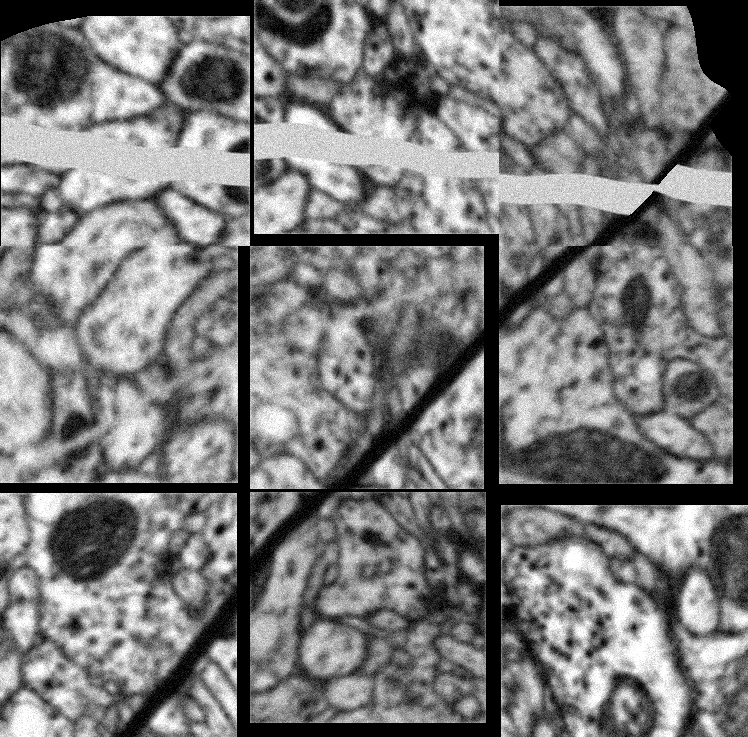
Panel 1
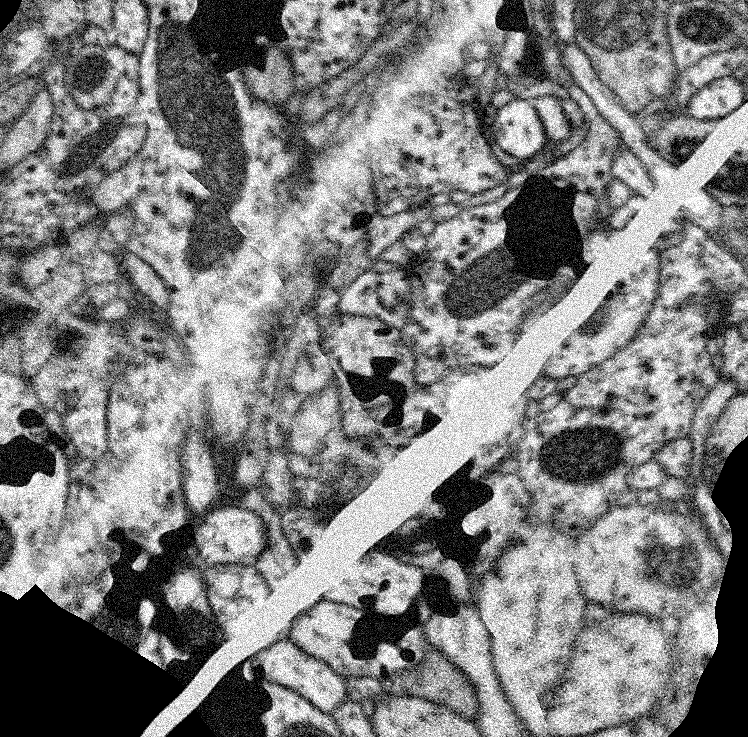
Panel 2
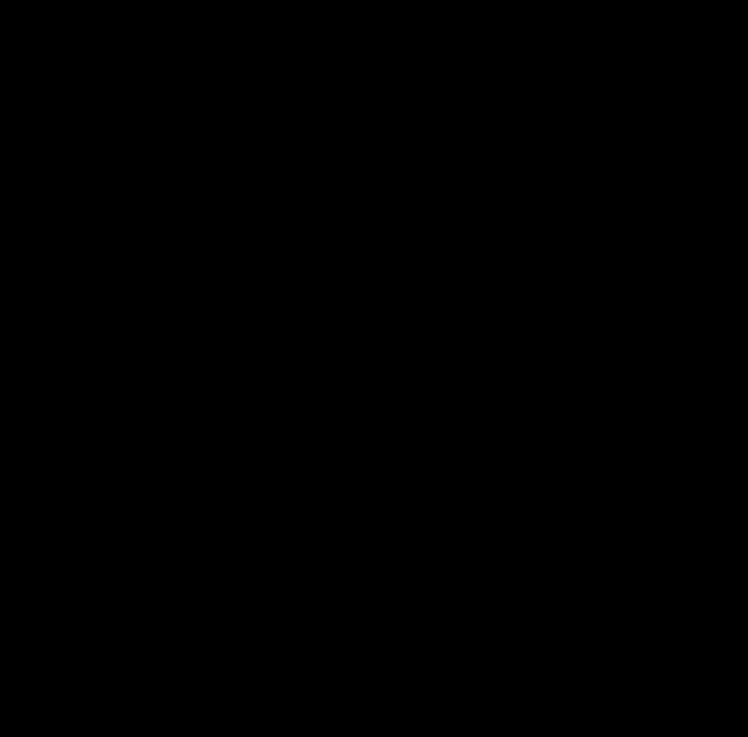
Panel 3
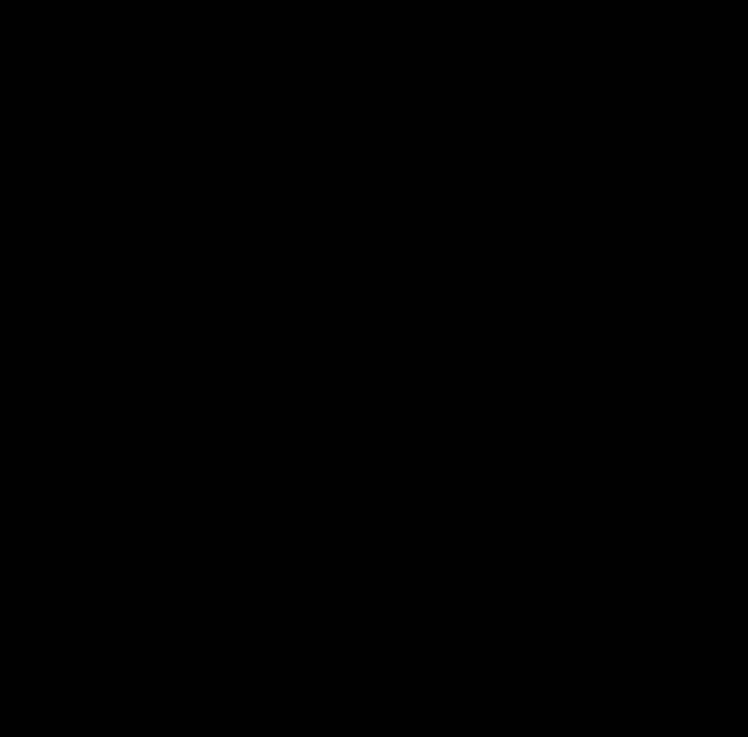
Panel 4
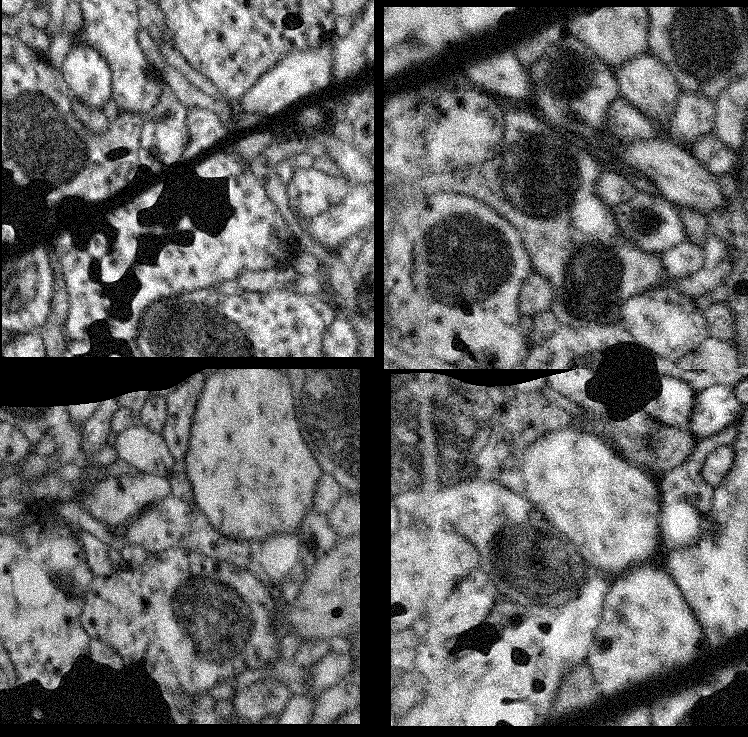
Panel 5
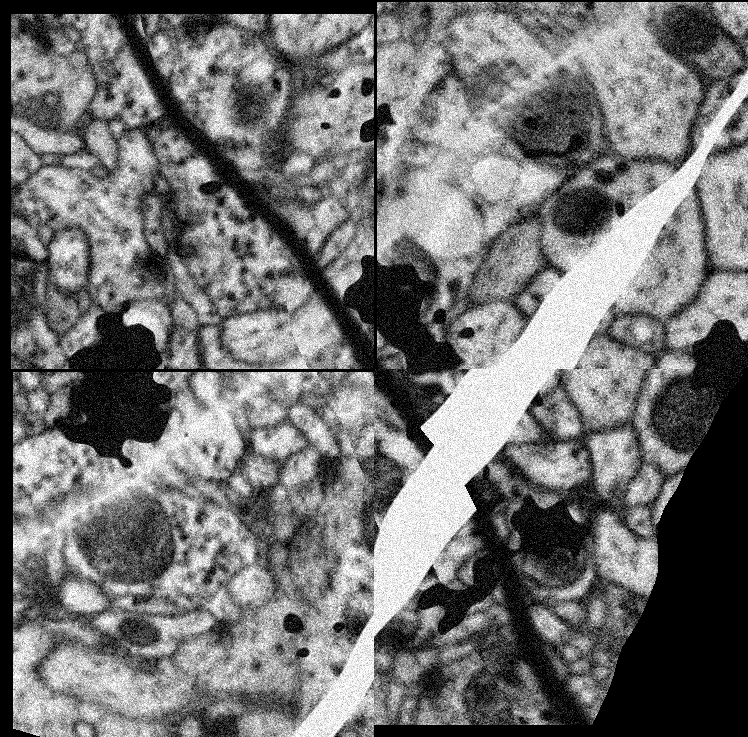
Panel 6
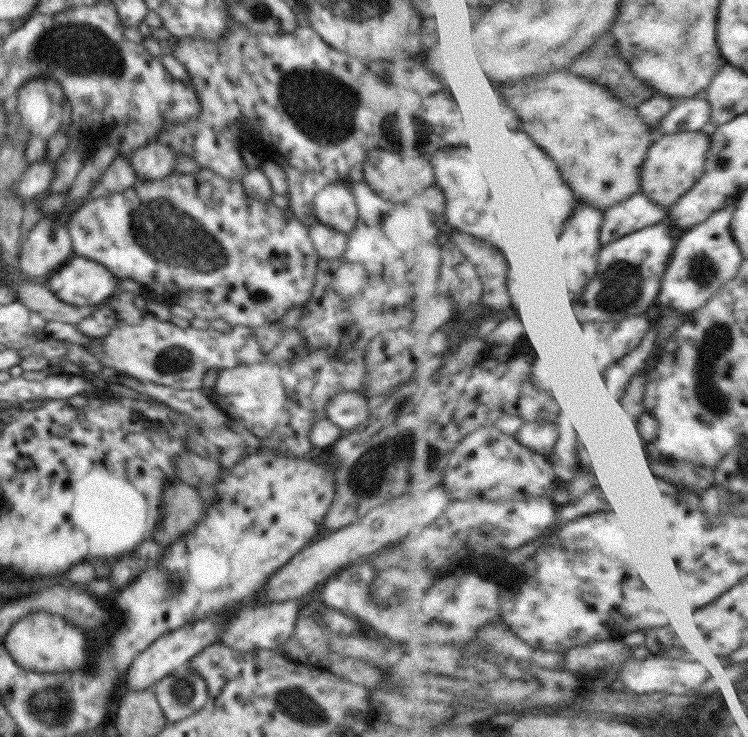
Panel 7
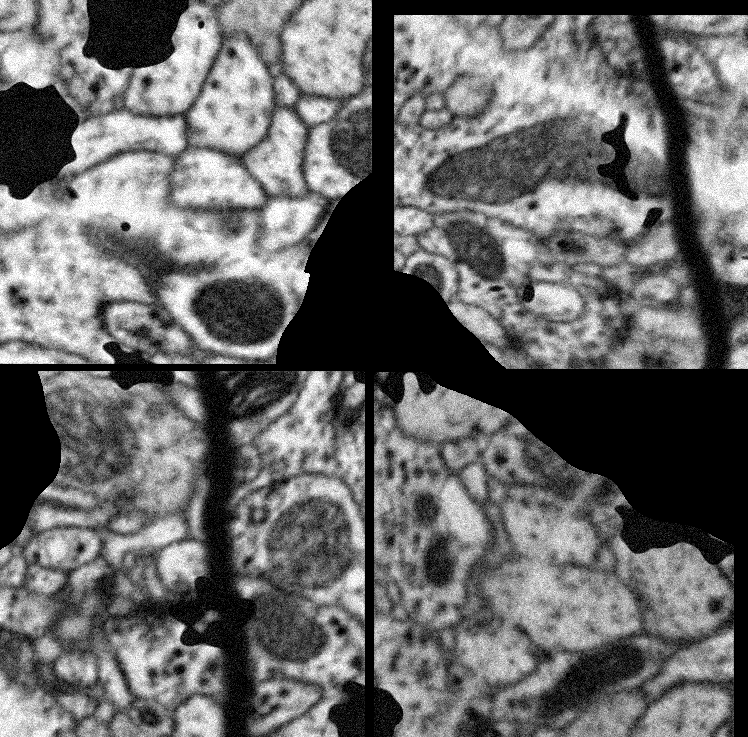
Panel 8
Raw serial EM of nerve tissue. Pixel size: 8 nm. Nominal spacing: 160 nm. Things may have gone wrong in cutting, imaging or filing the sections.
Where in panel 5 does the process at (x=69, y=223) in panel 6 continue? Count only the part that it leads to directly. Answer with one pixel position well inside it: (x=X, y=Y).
(x=110, y=3)

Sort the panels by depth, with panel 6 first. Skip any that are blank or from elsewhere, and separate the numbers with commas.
6, 5, 8, 2, 1, 7

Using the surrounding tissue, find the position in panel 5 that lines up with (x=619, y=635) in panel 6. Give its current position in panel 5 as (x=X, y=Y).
(x=730, y=274)

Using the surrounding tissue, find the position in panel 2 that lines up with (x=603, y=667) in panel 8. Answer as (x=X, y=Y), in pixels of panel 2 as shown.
(x=478, y=662)

